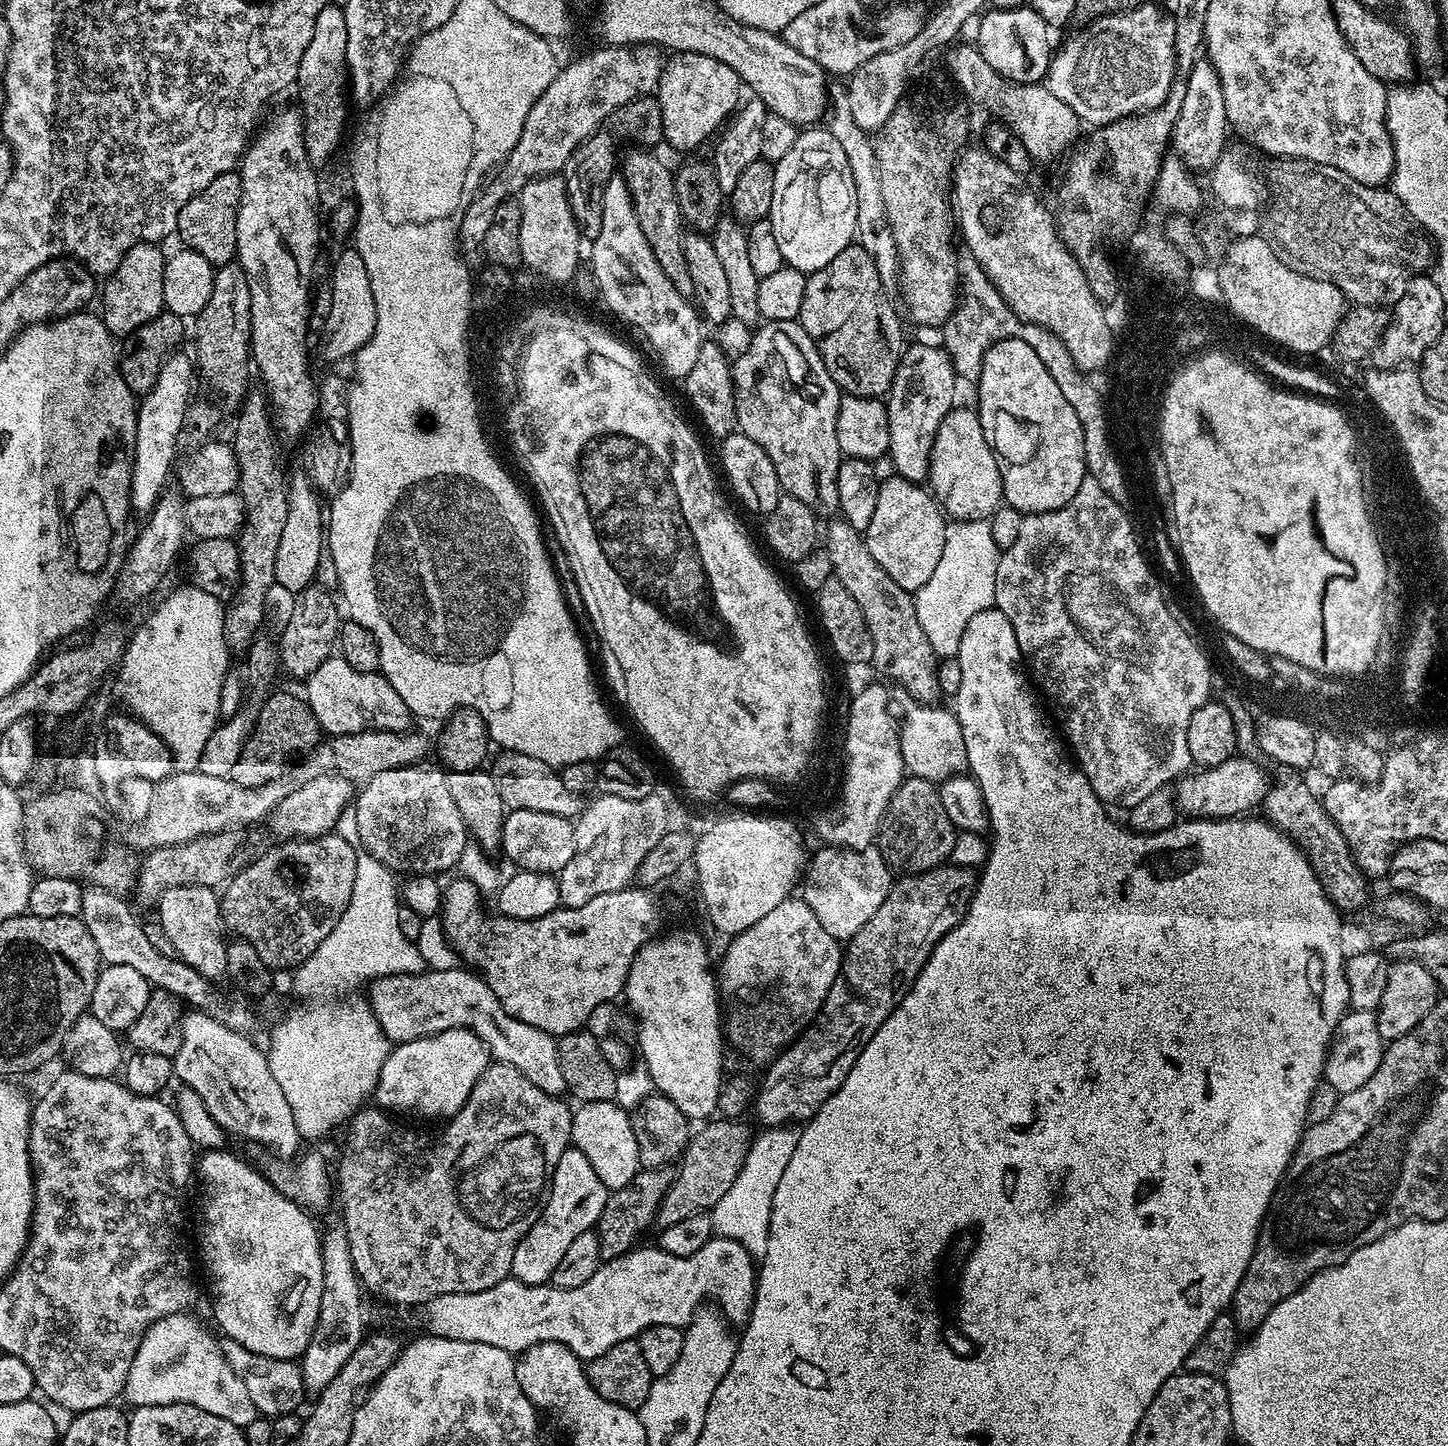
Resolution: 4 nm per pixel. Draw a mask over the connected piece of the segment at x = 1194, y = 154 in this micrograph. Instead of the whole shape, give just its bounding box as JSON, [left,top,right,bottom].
[1171,57,1230,168]

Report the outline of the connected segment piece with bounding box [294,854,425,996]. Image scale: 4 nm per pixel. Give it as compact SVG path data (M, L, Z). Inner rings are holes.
M360 854L356 861L358 870L354 870L354 890L342 918L338 918L338 926L334 926L334 930L330 930L330 934L322 938L318 950L314 950L314 954L310 954L310 958L306 958L295 969L296 984L308 996L332 996L335 992L352 992L355 988L363 989L380 976L401 976L407 972L415 974L425 967L414 941L406 938L398 927L398 910L402 904L398 899L397 877L373 856Z

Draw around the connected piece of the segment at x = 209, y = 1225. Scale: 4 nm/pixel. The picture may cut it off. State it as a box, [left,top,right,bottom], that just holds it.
[198,1150,324,1361]

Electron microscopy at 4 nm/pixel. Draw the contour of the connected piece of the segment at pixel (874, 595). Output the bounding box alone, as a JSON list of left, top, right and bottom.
[822,518,942,704]

